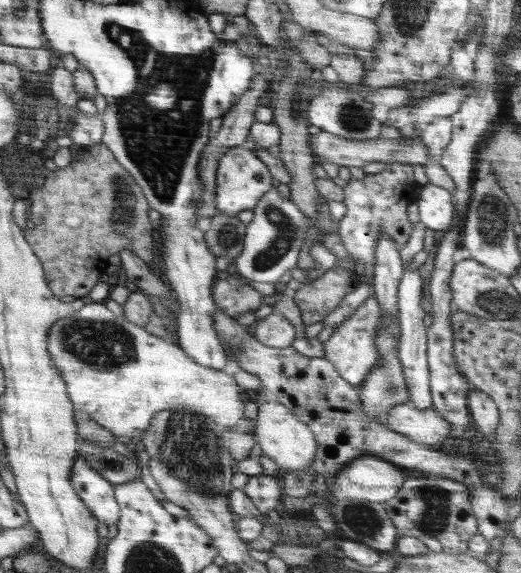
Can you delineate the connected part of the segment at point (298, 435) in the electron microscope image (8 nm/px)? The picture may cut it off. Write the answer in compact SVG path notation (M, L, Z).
M265 395L261 401L263 403L258 407L257 417L251 422L251 433L256 438L256 443L259 443L262 455L267 455L278 466L287 470L307 469L317 453L315 434L296 414L292 414L285 405L272 397Z

